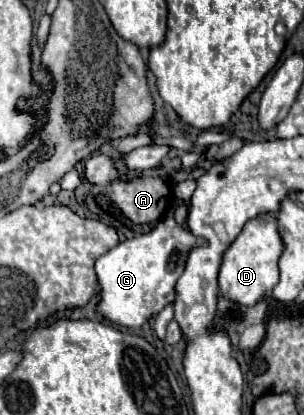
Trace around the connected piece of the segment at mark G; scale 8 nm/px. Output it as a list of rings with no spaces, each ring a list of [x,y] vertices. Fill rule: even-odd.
[[[172,214],[160,220],[148,234],[138,234],[132,240],[120,242],[96,260],[96,274],[100,284],[98,312],[114,324],[126,328],[140,328],[146,320],[158,314],[166,304],[176,300],[176,280],[184,272],[184,264],[192,248],[204,246],[206,240],[192,236],[190,230],[180,226]]]

